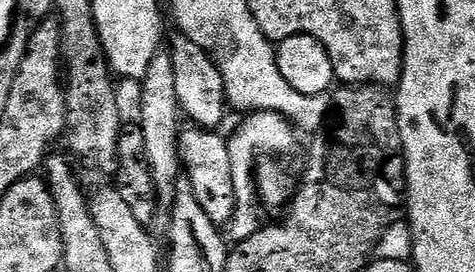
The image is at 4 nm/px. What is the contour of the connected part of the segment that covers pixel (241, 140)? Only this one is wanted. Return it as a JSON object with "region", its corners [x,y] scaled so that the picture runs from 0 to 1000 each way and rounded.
{"region":[[[535,404],[507,441],[507,460],[480,500],[482,599],[488,610],[488,662],[495,717],[491,805],[474,831],[474,871],[488,897],[503,897],[533,864],[552,831],[552,765],[541,750],[535,610],[552,570],[594,577],[613,566],[625,533],[625,482],[613,449],[587,412]]]}

